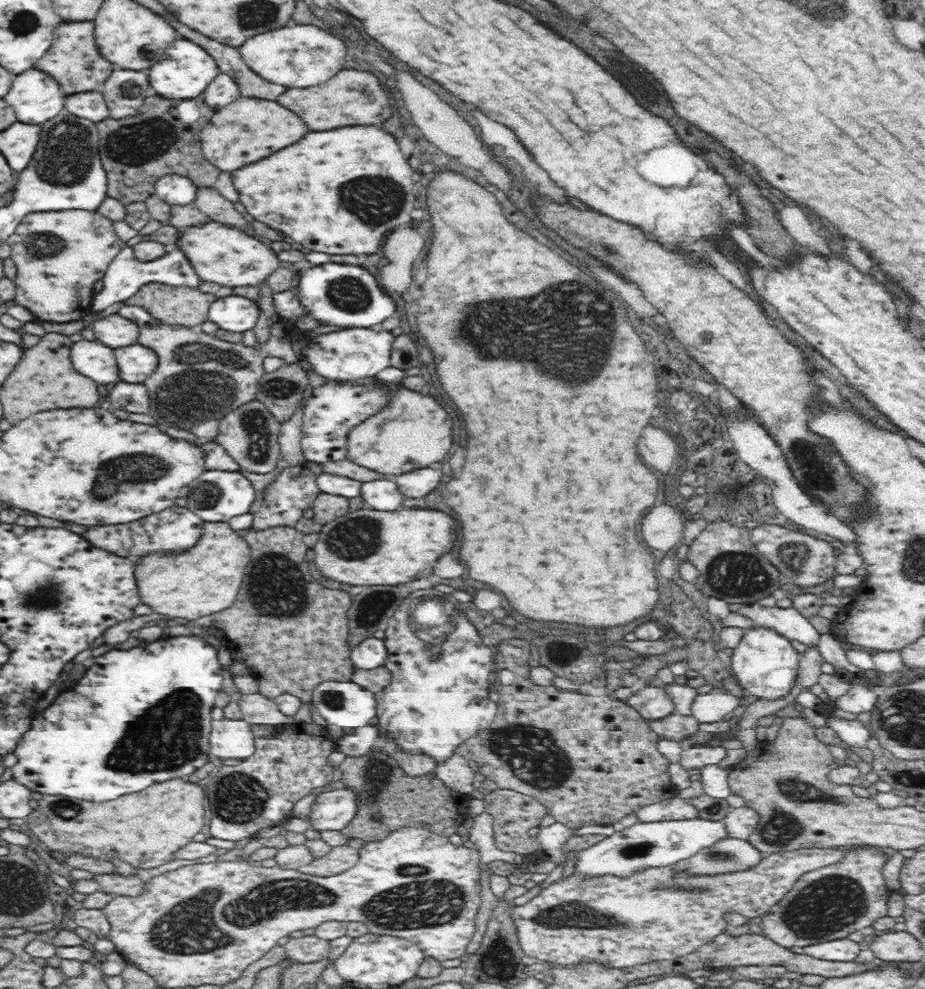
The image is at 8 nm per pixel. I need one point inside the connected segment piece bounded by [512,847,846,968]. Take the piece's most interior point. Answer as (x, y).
(662, 913)

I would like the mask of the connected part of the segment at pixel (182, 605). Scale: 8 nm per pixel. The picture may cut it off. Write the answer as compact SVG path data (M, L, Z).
M204 523L204 533L194 548L183 553L152 553L135 560L140 602L152 612L196 620L230 608L238 596L251 550L228 523Z

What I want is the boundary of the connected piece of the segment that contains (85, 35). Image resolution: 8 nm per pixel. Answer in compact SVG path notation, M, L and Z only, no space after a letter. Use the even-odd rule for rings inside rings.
M94 22L60 24L60 28L56 28L56 40L54 40L50 52L44 54L44 60L38 60L36 68L44 70L52 78L56 78L58 84L66 90L66 94L96 90L102 86L102 82L112 72L112 64L108 60L104 60L96 48Z

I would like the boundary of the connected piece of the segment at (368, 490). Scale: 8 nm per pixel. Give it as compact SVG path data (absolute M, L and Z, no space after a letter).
M376 480L361 484L361 496L364 498L364 508L372 510L398 510L402 504L402 494L396 484L390 480Z

